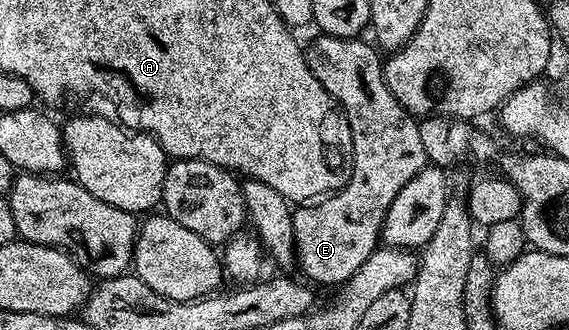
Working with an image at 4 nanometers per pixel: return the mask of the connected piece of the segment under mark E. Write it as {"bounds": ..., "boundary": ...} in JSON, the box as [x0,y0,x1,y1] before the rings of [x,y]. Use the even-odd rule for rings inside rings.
{"bounds":[292,35,428,286],"boundary":[[[316,35],[304,49],[304,58],[314,79],[326,87],[328,94],[340,106],[350,123],[352,136],[352,174],[343,189],[335,190],[319,203],[301,204],[292,214],[298,269],[309,277],[309,282],[317,281],[320,285],[342,286],[369,259],[381,244],[386,211],[390,211],[394,195],[398,195],[398,191],[402,191],[402,187],[406,187],[406,183],[410,183],[410,179],[414,179],[428,161],[417,118],[404,109],[398,99],[394,99],[384,78],[381,54],[369,45],[364,39],[355,37]]]}

